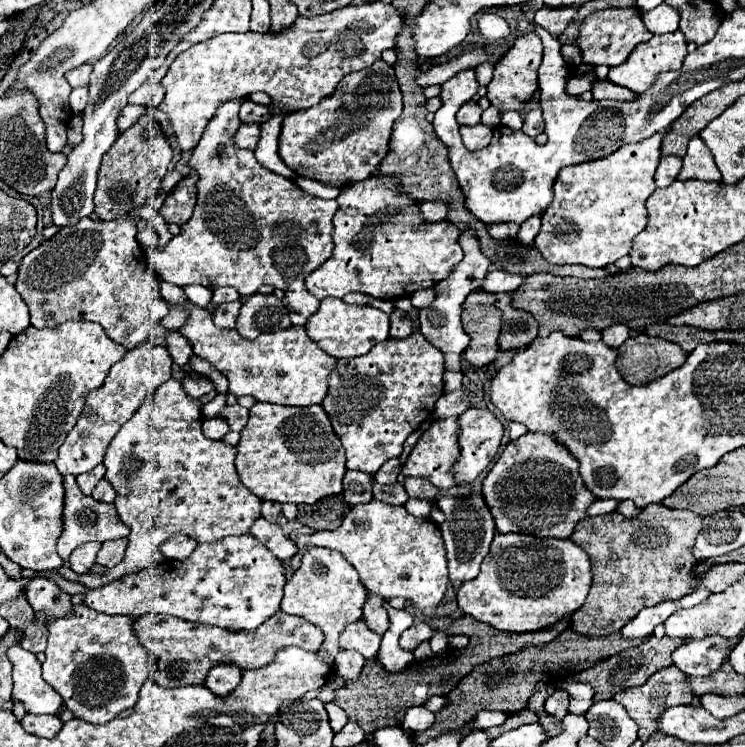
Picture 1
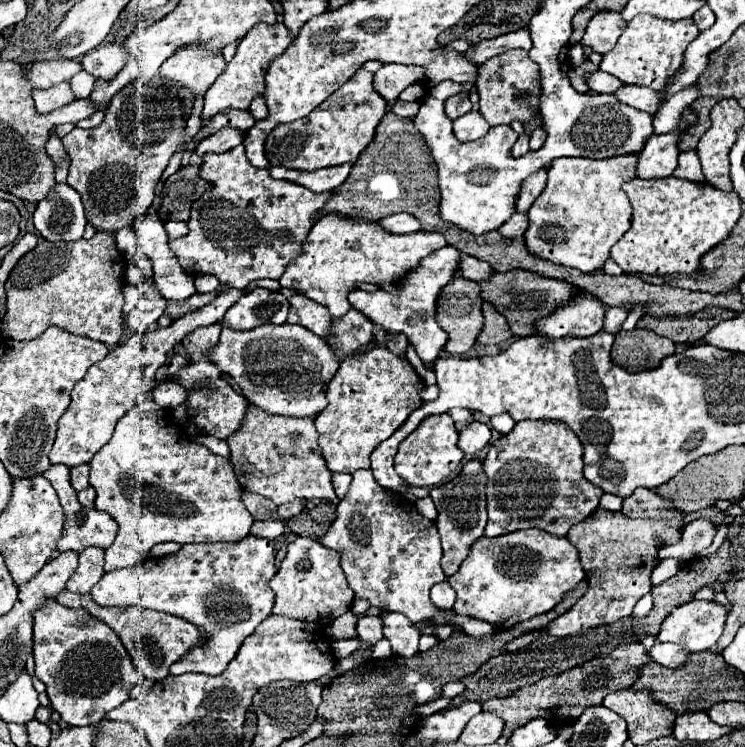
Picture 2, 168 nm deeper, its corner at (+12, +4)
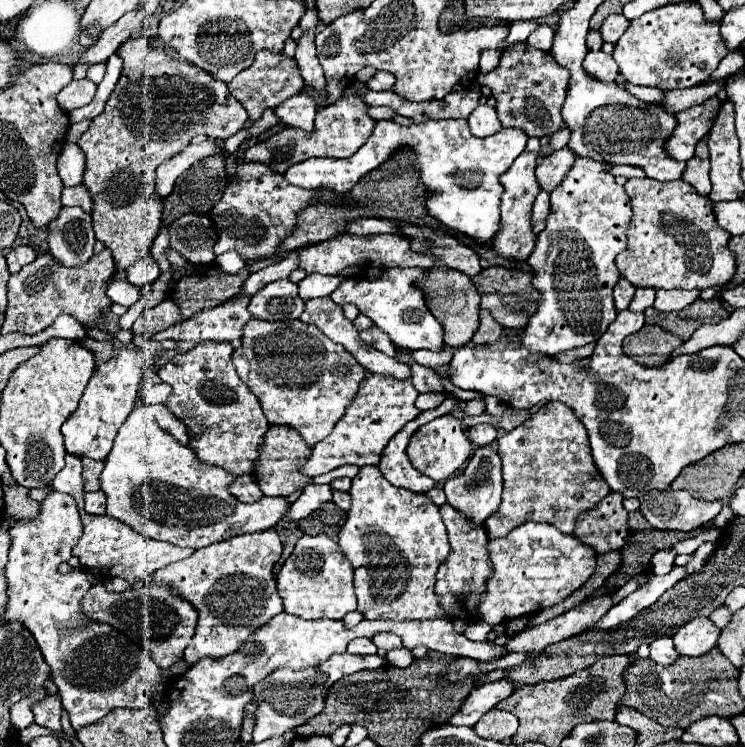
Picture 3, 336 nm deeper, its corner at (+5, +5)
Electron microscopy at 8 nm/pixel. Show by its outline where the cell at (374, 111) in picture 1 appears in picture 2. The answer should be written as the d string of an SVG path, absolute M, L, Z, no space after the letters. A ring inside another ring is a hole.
M360 68L346 84L342 84L332 96L324 100L306 118L290 124L276 126L266 138L266 158L270 166L284 166L292 170L320 170L326 166L338 166L356 162L360 152L372 142L378 122L388 110L388 104L372 86L374 74Z

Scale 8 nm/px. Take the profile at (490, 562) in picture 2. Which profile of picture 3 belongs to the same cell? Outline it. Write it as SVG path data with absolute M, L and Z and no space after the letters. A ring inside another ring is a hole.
M549 523L519 525L507 537L489 541L487 551L491 577L487 579L487 589L477 603L477 615L489 625L529 617L561 603L595 571L595 551L575 539L575 535L565 535Z

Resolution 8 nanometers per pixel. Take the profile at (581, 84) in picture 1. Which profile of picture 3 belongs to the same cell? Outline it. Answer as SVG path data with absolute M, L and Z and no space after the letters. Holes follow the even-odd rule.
M621 81L621 87L625 87L627 93L631 93L633 97L639 97L641 101L657 103L657 101L663 99L663 91L657 89L657 87L637 87L637 85L631 85L627 81Z

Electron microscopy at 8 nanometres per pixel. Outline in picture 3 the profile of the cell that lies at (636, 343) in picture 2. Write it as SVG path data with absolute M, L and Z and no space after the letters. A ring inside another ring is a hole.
M643 325L637 333L625 337L623 353L645 367L661 367L671 359L671 351L683 341L657 325Z

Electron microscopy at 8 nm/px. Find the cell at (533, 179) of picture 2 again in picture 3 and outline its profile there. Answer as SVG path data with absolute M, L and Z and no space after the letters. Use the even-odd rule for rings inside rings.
M559 149L559 151L553 151L551 155L543 157L541 163L537 165L535 169L535 177L537 177L537 183L543 191L551 193L565 177L567 173L567 167L571 167L575 163L575 155L569 153L569 149Z

